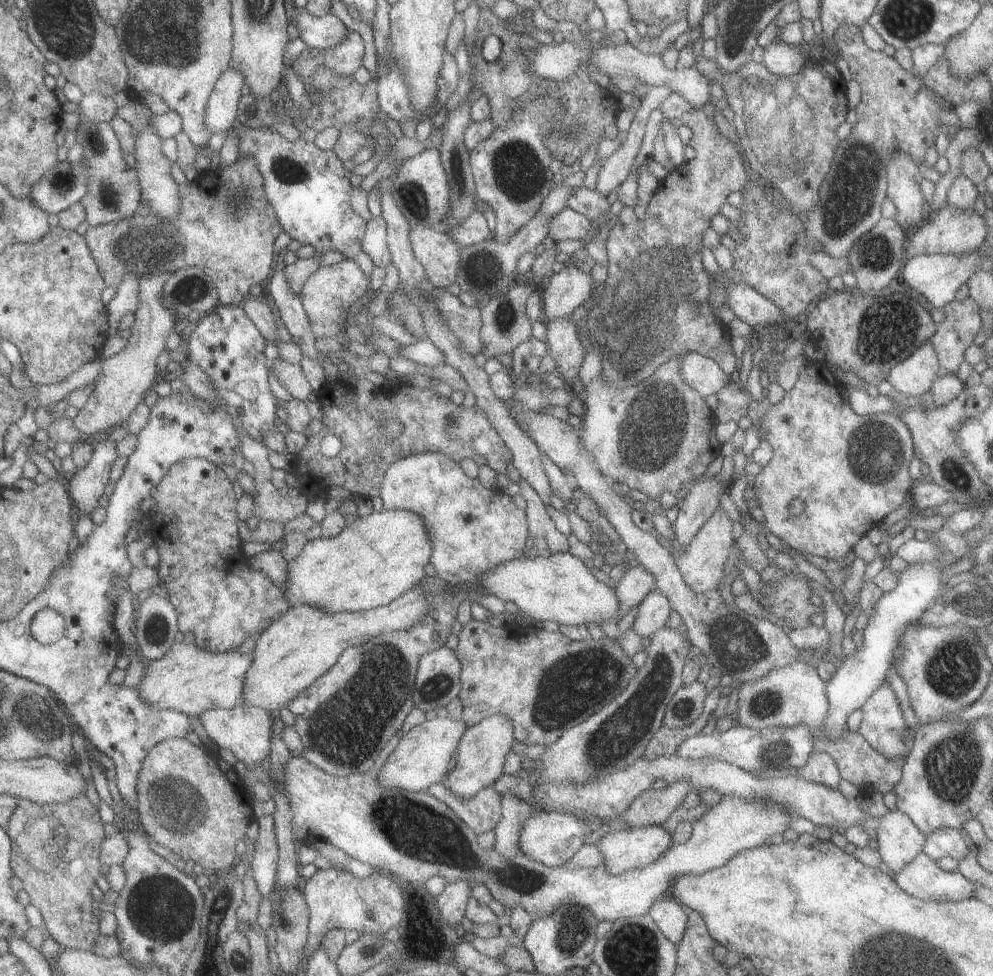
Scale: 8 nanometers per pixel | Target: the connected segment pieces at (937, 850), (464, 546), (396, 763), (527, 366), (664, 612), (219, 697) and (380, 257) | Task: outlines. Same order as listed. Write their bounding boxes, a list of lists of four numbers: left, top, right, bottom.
[[923,827,970,862],[381,451,528,586],[379,716,466,791],[509,336,547,377],[631,589,672,637],[137,643,254,718],[364,217,393,269]]

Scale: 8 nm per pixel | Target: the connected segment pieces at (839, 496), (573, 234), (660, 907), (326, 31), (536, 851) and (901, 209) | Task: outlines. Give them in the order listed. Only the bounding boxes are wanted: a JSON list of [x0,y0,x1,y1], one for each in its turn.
[[752,360,914,560],[547,207,598,243],[648,896,688,945],[295,9,349,49],[518,811,592,867],[885,151,924,229]]

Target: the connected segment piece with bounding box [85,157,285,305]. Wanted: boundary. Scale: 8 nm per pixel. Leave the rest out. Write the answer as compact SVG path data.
M239 157L229 167L206 170L193 181L182 183L181 209L175 219L159 217L143 200L134 216L97 227L90 226L85 237L89 240L93 255L109 286L119 287L131 273L142 278L156 271L174 274L186 267L199 266L220 286L222 303L242 305L250 296L252 286L267 285L272 278L276 241L285 231L277 210L267 195L265 184L266 179L258 161L254 157Z

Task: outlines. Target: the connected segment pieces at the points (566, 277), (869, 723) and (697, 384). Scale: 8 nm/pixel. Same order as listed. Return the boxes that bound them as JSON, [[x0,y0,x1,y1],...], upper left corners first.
[[542,266,595,324],[859,682,913,760],[680,351,731,398]]

